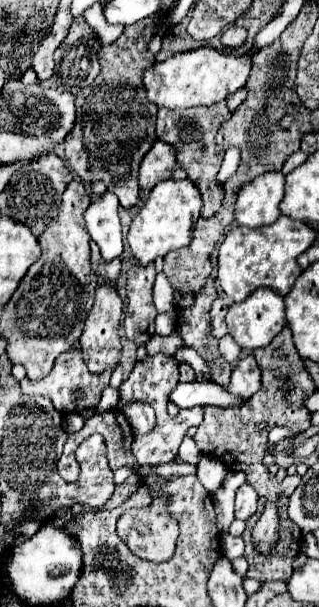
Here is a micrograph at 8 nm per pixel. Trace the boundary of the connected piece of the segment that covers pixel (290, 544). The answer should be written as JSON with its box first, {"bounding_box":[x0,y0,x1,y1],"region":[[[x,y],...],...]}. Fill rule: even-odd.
{"bounding_box":[243,495,301,581],"region":[[[281,495],[277,499],[277,511],[279,511],[279,541],[275,543],[275,547],[269,553],[261,553],[259,549],[255,549],[255,545],[251,545],[251,529],[257,523],[261,511],[265,509],[267,499],[261,497],[259,499],[259,509],[257,513],[247,521],[247,531],[243,533],[245,539],[245,559],[249,563],[249,571],[247,577],[257,579],[257,581],[273,581],[273,579],[289,579],[293,575],[293,561],[301,551],[301,531],[297,529],[297,525],[293,525],[287,517],[287,495]]]}

